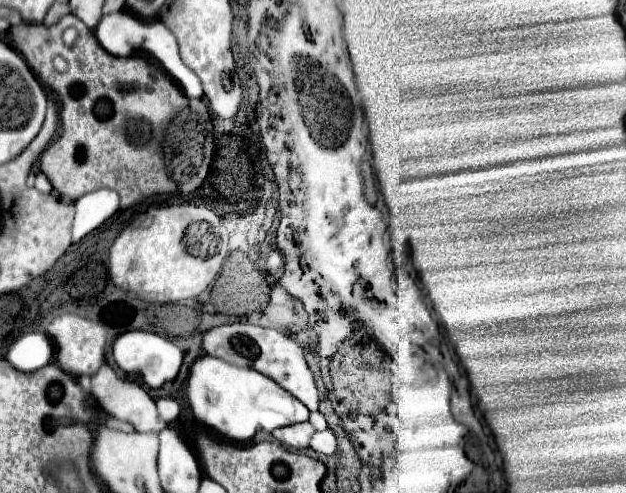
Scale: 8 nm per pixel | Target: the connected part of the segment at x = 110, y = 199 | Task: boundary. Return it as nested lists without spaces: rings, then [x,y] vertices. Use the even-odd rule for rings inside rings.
[[[97,189],[83,195],[77,203],[77,213],[73,221],[73,243],[97,229],[105,219],[109,219],[119,209],[119,195],[113,189]]]

